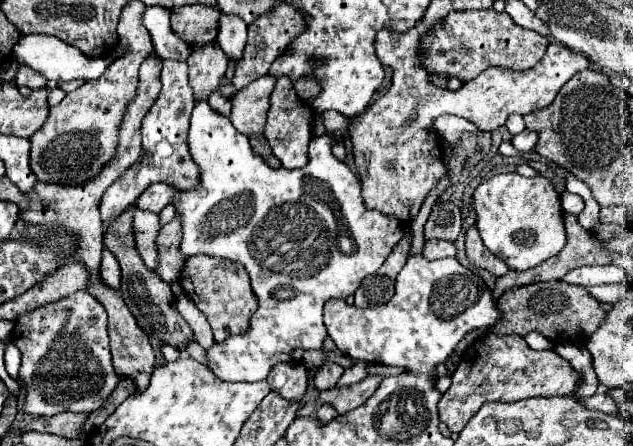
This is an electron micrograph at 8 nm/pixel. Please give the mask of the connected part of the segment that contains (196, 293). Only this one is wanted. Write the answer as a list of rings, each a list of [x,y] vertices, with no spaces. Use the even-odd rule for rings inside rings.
[[[192,256],[182,268],[180,284],[184,288],[184,294],[210,322],[214,330],[214,340],[218,344],[222,344],[230,336],[244,334],[250,330],[250,318],[258,310],[258,300],[250,288],[250,276],[242,264],[212,256]]]

